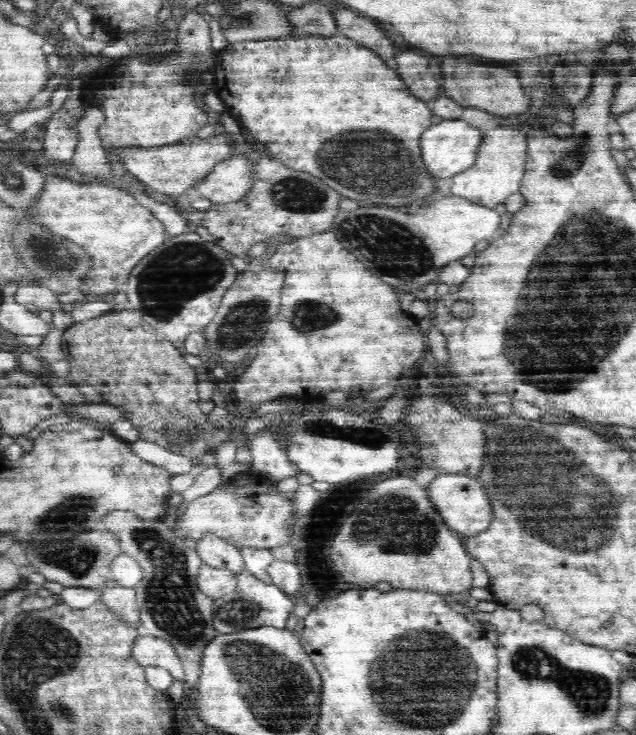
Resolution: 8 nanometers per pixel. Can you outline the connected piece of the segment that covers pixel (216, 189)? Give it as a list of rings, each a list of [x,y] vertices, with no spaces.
[[[238,154],[232,155],[220,160],[206,178],[196,182],[194,195],[206,198],[212,204],[242,201],[250,193],[252,178],[250,162]]]

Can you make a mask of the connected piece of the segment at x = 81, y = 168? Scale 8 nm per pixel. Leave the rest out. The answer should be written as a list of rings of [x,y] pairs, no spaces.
[[[85,108],[82,120],[79,120],[79,140],[72,156],[72,163],[83,176],[112,182],[110,163],[107,163],[105,149],[98,138],[97,131],[104,124],[104,112],[100,108]]]

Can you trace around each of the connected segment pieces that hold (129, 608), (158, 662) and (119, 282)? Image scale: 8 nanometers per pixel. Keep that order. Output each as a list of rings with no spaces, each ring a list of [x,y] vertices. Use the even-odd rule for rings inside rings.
[[[112,580],[101,588],[101,603],[126,623],[141,628],[137,597],[133,588],[124,588]]]
[[[142,632],[134,646],[132,646],[132,655],[134,659],[141,664],[143,668],[159,667],[170,672],[174,681],[183,681],[185,671],[182,667],[182,661],[176,654],[174,647],[164,638],[154,635],[146,635]]]
[[[50,176],[48,180],[44,178],[45,188],[41,193],[39,200],[32,206],[32,210],[24,212],[24,215],[34,217],[34,220],[42,222],[50,231],[60,235],[84,248],[90,258],[94,258],[90,272],[82,280],[82,292],[84,294],[106,294],[106,292],[116,292],[120,286],[124,286],[126,278],[130,271],[143,259],[150,250],[158,248],[166,238],[169,237],[164,229],[164,224],[154,216],[148,208],[140,205],[128,192],[122,192],[122,189],[110,188],[109,186],[100,186],[100,184],[78,184],[70,182],[66,178]]]

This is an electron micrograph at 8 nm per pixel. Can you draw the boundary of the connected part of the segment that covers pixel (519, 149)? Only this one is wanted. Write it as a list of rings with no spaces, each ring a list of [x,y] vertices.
[[[508,126],[484,131],[474,166],[452,177],[451,195],[480,203],[489,209],[496,208],[498,204],[504,204],[509,196],[518,193],[522,187],[522,176],[526,172],[527,150],[528,142],[522,131]]]

